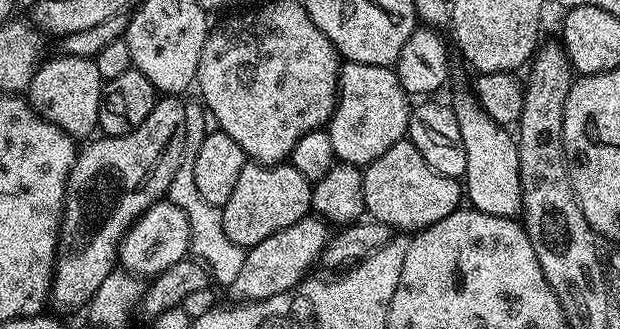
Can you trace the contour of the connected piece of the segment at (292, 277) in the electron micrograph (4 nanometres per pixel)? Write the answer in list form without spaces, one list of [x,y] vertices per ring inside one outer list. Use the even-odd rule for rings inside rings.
[[[306,216],[291,224],[291,228],[283,228],[275,232],[275,236],[267,236],[267,240],[259,240],[259,244],[248,247],[243,260],[243,268],[235,275],[235,280],[227,288],[234,303],[258,302],[267,300],[276,294],[288,294],[310,273],[309,265],[325,250],[326,223],[316,216]]]

